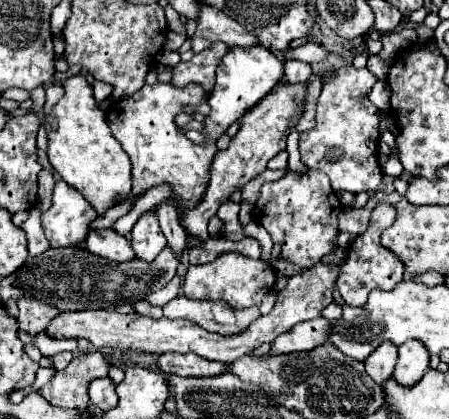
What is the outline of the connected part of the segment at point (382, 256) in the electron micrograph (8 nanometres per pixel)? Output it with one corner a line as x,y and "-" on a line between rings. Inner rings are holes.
378,203
372,209
370,215
370,225
362,235
356,237
356,241
348,247
348,259
344,261
344,265
340,267
338,276
338,291
348,305
352,307
360,307
364,305
368,299
368,293
373,289
384,289
390,291
396,283
402,281
404,275
404,263
392,253
386,251
380,245
381,233
389,228
396,219
396,209
390,203

